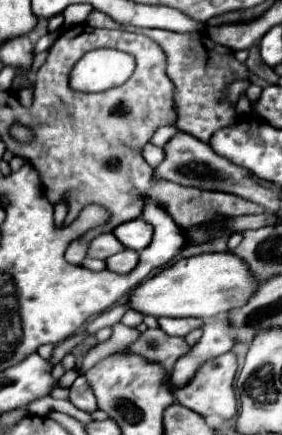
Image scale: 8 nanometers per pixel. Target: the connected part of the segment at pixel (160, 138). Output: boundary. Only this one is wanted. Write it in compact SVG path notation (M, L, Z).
M162 127L162 129L158 129L156 133L154 133L154 137L152 137L152 143L154 145L158 145L158 147L162 147L168 142L168 139L172 137L172 135L176 135L178 131L176 131L176 127Z

